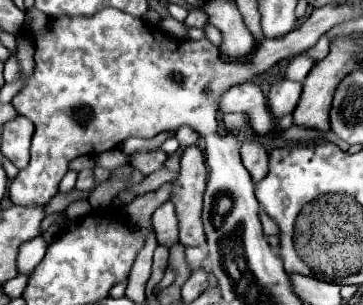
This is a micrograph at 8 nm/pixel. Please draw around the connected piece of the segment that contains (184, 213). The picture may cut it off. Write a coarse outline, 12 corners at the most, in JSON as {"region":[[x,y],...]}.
{"region":[[195,145],[181,155],[169,201],[179,243],[205,247],[201,223],[205,157]]}

